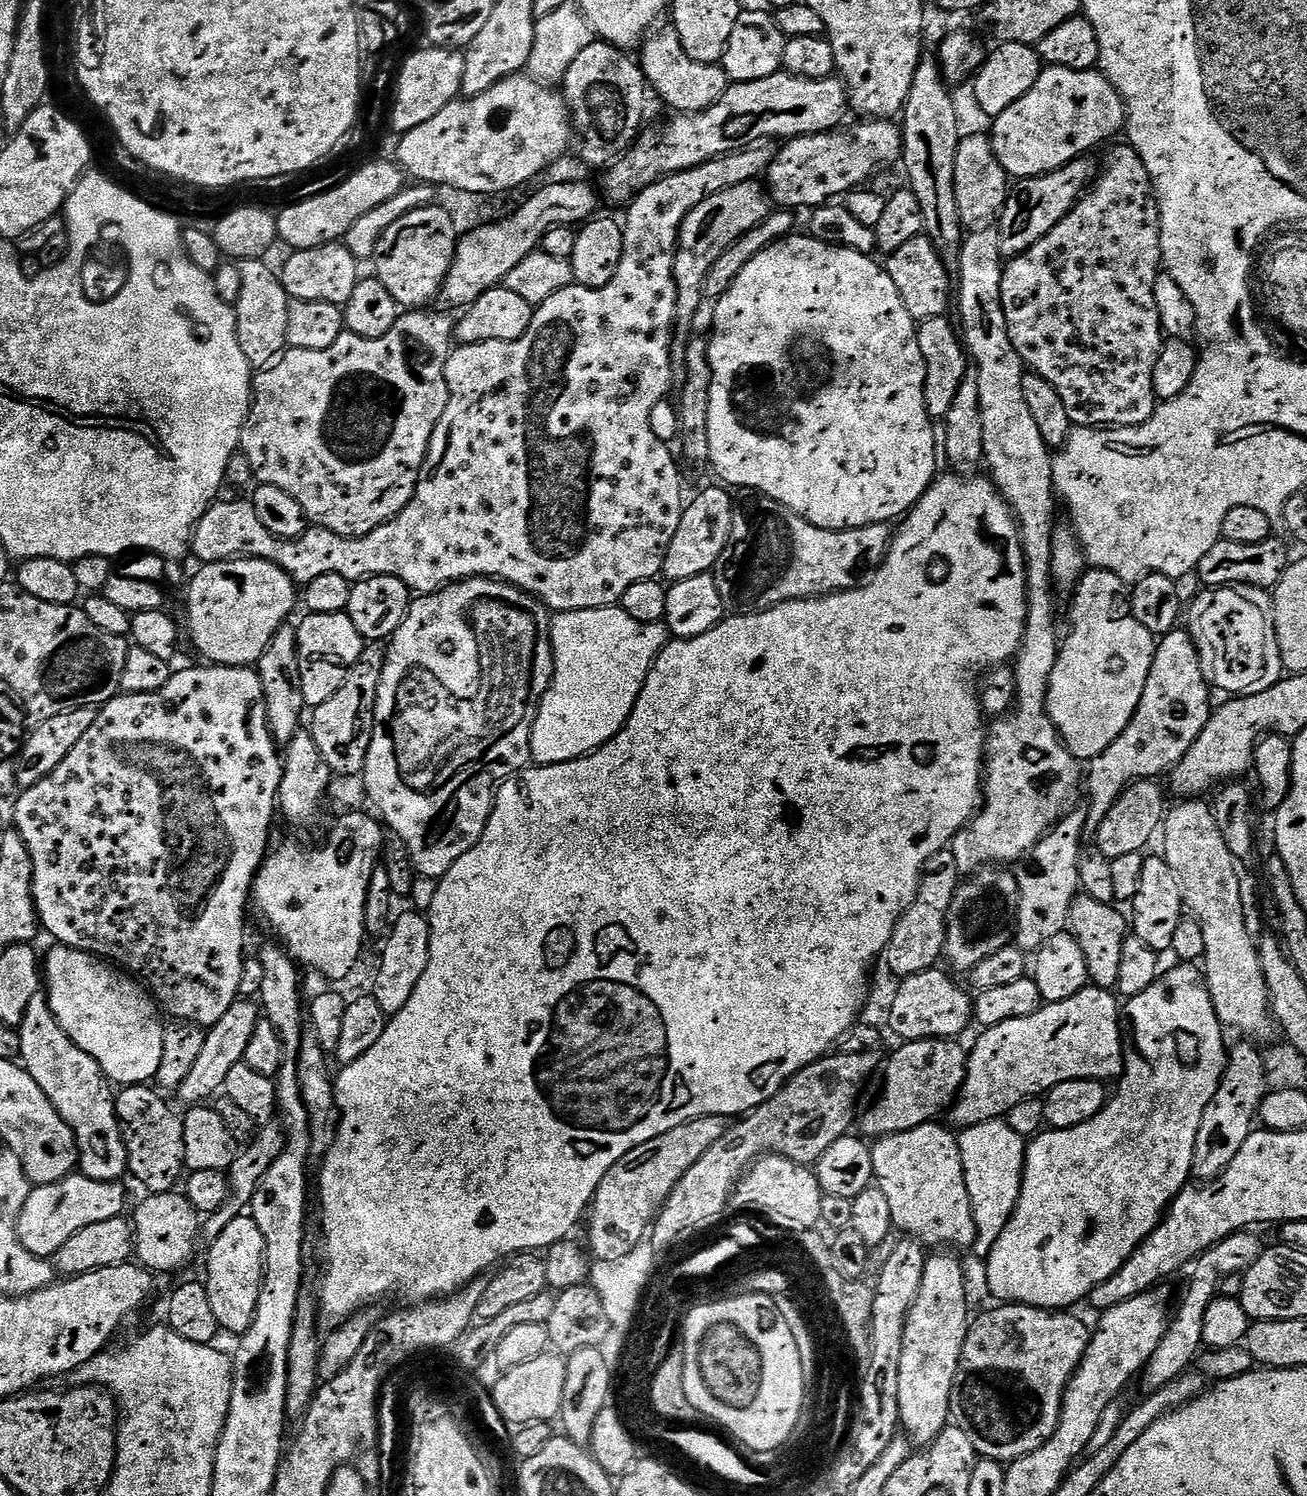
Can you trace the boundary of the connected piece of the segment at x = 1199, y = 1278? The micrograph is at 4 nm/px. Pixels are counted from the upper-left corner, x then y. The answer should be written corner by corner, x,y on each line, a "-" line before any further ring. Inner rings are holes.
1245,1230
1230,1234
1225,1240
1213,1244
1192,1261
1187,1269
1189,1272
1188,1281
1184,1284
1184,1297
1181,1300
1179,1297
1178,1307
1172,1319
1168,1321
1166,1334
1162,1342
1158,1342
1158,1350
1154,1350
1148,1364
1145,1364
1142,1369
1145,1393
1162,1390
1166,1382
1170,1382
1175,1376
1180,1376
1193,1367
1204,1344
1202,1318
1206,1314
1206,1306
1210,1306
1210,1302
1216,1299
1220,1291
1220,1279
1235,1272
1243,1273
1266,1251
1266,1244
1263,1244
1254,1233
1255,1231

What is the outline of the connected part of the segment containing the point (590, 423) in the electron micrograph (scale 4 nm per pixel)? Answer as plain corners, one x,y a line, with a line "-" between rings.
762,140
762,141
760,141
760,143
758,143
758,144
752,144
752,145
750,145
750,146
749,146
749,147
748,147
748,148
740,148
740,149
738,149
738,151
736,151
736,152
731,152
731,153
730,153
730,154
726,154
726,155
725,155
725,156
719,156
719,158
718,158
718,159
716,159
716,160
711,160
711,161
710,161
710,162
702,162
702,163
701,163
701,164
699,164
699,165
698,165
698,166
694,166
694,167
693,167
693,168
691,168
691,169
690,169
690,170
682,170
682,171
681,171
681,172
675,172
675,173
674,173
674,174
670,174
670,175
669,175
669,176
664,176
664,177
663,177
663,178
662,178
662,179
660,179
660,180
655,180
655,181
654,181
654,182
653,182
653,183
652,183
652,184
651,184
651,185
650,185
650,186
649,186
649,188
643,188
643,189
642,189
642,190
641,190
641,192
640,192
640,193
638,193
638,194
637,194
637,196
634,196
634,197
632,197
632,199
631,199
631,201
630,201
630,209
631,209
631,208
632,208
632,212
628,212
628,213
626,213
626,214
625,214
625,216
622,216
622,227
623,227
623,230
624,230
624,253
623,253
623,254
622,254
622,258
621,258
621,259
620,259
620,261
619,261
619,262
618,262
618,270
617,270
617,271
616,271
616,273
615,273
615,274
614,274
614,278
610,278
610,282
606,282
606,286
602,286
602,287
601,287
601,288
587,288
587,287
586,287
586,286
582,286
582,285
581,285
581,284
577,284
577,283
575,283
575,282
573,282
573,284
571,284
571,285
570,285
570,286
569,286
569,287
568,287
568,288
563,288
563,289
562,289
562,290
558,290
558,294
554,294
554,295
553,295
553,296
551,296
551,297
550,297
550,298
546,298
546,302
542,302
542,303
541,303
541,304
539,304
539,306
538,306
538,307
537,307
537,308
536,308
536,309
535,309
535,311
533,311
533,313
532,313
532,321
531,321
531,322
530,322
530,326
529,326
529,327
528,327
528,329
527,329
527,330
526,330
526,334
522,334
522,338
518,338
518,339
517,339
517,340
515,340
515,341
514,341
514,342
478,342
478,343
477,343
477,344
460,344
460,345
459,345
459,346
456,346
456,347
453,347
453,348
452,348
452,349
451,349
451,351
449,351
449,354
448,354
448,361
447,361
447,362
446,362
446,370
445,370
445,371
444,371
444,373
445,373
445,374
446,374
446,386
447,386
447,387
448,387
448,401
447,401
447,402
446,402
446,410
442,410
442,418
438,418
438,426
437,426
437,427
436,427
436,429
435,429
435,430
434,430
434,434
433,434
433,435
432,435
432,437
431,437
431,438
430,438
430,446
429,446
429,447
428,447
428,453
427,453
427,454
426,454
426,458
425,458
425,459
424,459
424,465
423,465
423,466
422,466
422,470
421,470
421,471
420,471
420,477
419,477
419,478
418,478
418,482
417,482
417,483
416,483
416,489
415,489
415,490
414,490
414,498
410,498
410,502
409,502
409,503
408,503
408,505
407,505
407,506
405,506
405,507
404,507
404,509
403,509
403,510
402,510
402,514
398,514
398,515
397,515
397,516
395,516
395,517
394,517
394,518
393,518
393,520
391,520
391,521
390,521
390,522
386,522
386,523
385,523
385,524
383,524
383,525
382,525
382,526
378,526
378,530
370,530
370,534
366,534
366,535
365,535
365,536
339,536
339,535
338,535
338,534
334,534
334,533
333,533
333,532
331,532
331,531
330,531
330,530
326,530
326,529
325,529
325,528
318,528
318,527
315,527
315,526
310,526
310,527
308,527
308,529
307,529
307,530
306,530
306,531
304,531
304,532
303,532
303,533
302,533
302,535
301,535
301,536
299,536
299,537
298,537
298,538
294,538
294,539
293,539
293,540
287,540
287,539
286,539
286,538
274,538
274,534
270,534
270,530
266,530
266,526
262,526
262,522
258,522
258,514
254,514
254,506
253,506
253,505
252,505
252,502
251,502
251,499
248,499
248,498
244,498
244,500
224,500
224,499
225,499
225,498
220,498
220,499
217,499
217,501
216,501
216,503
215,503
215,504
211,504
211,505
210,505
210,506
209,506
209,507
208,507
208,509
207,509
207,510
206,510
206,514
202,514
202,518
201,518
201,519
200,519
200,521
198,521
198,523
196,523
196,529
194,529
194,531
193,531
193,532
192,532
192,547
191,547
191,549
190,549
190,552
191,552
191,555
192,555
192,556
193,556
193,557
194,557
194,556
195,556
195,555
196,555
196,556
197,556
197,558
198,558
198,559
200,559
200,561
199,561
199,563
200,563
200,564
201,564
201,565
206,565
206,564
213,564
213,563
214,563
214,562
222,562
222,561
223,561
223,560
235,560
235,559
237,559
237,558
247,558
247,559
249,559
249,560
265,560
265,561
266,561
266,562
274,562
274,566
278,566
278,567
279,567
279,568
281,568
281,570
283,570
283,571
284,571
284,573
286,573
286,574
287,574
287,575
288,575
288,576
289,576
289,578
290,578
290,579
291,579
291,580
292,580
292,581
294,581
294,582
295,582
295,584
297,584
297,585
298,585
298,586
303,586
303,585
305,585
305,584
309,584
309,583
310,583
310,582
314,582
314,578
318,578
318,577
319,577
319,576
320,576
320,575
321,575
321,574
342,574
342,578
346,578
346,579
347,579
347,580
350,580
350,581
353,581
353,582
355,582
355,581
357,581
357,580
362,580
362,579
364,579
364,577
365,577
365,576
393,576
393,577
394,577
394,578
398,578
398,579
399,579
399,580
401,580
401,581
402,581
402,582
406,582
406,586
407,586
407,587
408,587
408,588
410,588
410,589
412,589
412,591
413,591
413,593
416,593
416,594
427,594
427,593
430,593
430,592
439,592
439,591
440,591
440,589
441,589
441,588
446,588
446,587
448,587
448,585
450,585
450,584
455,584
455,583
456,583
456,581
457,581
457,580
475,580
475,579
477,579
477,578
495,578
495,579
498,579
498,580
502,580
502,581
505,581
505,582
507,582
507,583
510,583
510,584
512,584
512,585
514,585
514,587
516,587
516,588
520,588
520,589
521,589
521,590
522,590
522,591
523,591
523,592
529,592
529,594
531,594
531,596
535,596
535,597
536,597
536,599
537,599
537,600
539,600
539,601
540,601
540,603
541,603
541,604
543,604
543,605
544,605
544,607
545,607
545,608
547,608
547,609
549,609
549,610
551,610
551,611
552,611
552,612
553,612
553,613
557,613
557,612
573,612
573,611
574,611
574,610
586,610
586,609
587,609
587,608
611,608
611,607
613,607
613,606
616,606
616,605
619,605
619,602
620,602
620,599
621,599
621,598
622,598
622,594
626,594
626,590
630,590
630,586
634,586
634,582
642,582
642,581
643,581
643,580
654,580
654,579
657,579
657,577
659,577
659,576
660,576
660,575
661,575
661,573
663,573
663,570
664,570
664,559
665,559
665,558
666,558
666,550
670,550
670,542
671,542
671,541
672,541
672,539
674,539
674,530
678,530
678,522
682,522
682,514
683,514
683,513
684,513
684,510
685,510
685,507
686,507
686,495
685,495
685,496
684,496
684,492
683,492
683,490
682,490
682,489
680,489
680,472
679,472
679,470
678,470
678,469
676,469
676,460
677,460
677,457
676,457
676,456
675,456
675,455
674,455
674,452
673,452
673,456
674,456
674,457
672,457
672,452
671,452
671,450
670,450
670,449
672,449
672,448
671,448
671,447
669,447
669,445
668,445
668,444
667,444
667,443
664,443
664,442
662,442
662,441
660,441
660,440
659,440
659,438
658,438
658,437
657,437
657,435
655,435
655,434
654,434
654,432
653,432
653,431
652,431
652,429
651,429
651,426
650,426
650,416
651,416
651,414
652,414
652,412
653,412
653,411
654,411
654,406
656,406
656,405
657,405
657,404
659,404
659,402
660,402
660,400
662,400
662,399
665,399
665,397
667,397
667,396
668,396
668,395
669,395
669,394
668,394
668,393
667,393
667,392
668,392
668,387
670,387
670,386
671,386
671,384
672,384
672,371
674,371
674,365
673,365
673,362
672,362
672,345
673,345
673,343
674,343
674,337
672,337
672,332
673,332
673,333
674,333
674,325
675,325
675,323
676,323
676,283
675,283
675,282
674,282
674,258
675,258
675,257
676,257
676,245
677,245
677,244
679,244
679,242
680,242
680,227
681,227
681,226
682,226
682,222
683,222
683,221
684,221
684,219
685,219
685,218
686,218
686,214
690,214
690,210
694,210
694,206
698,206
698,205
699,205
699,204
700,204
700,203
701,203
701,202
702,202
702,201
703,201
703,200
704,200
704,199
706,199
706,197
707,197
707,196
713,196
713,195
714,195
714,194
718,194
718,193
719,193
719,192
721,192
721,191
722,191
722,190
726,190
726,189
727,189
727,188
729,188
729,187
730,187
730,186
738,186
738,185
739,185
739,184
746,184
746,183
749,183
749,182
752,182
752,181
755,181
755,180
756,180
756,179
757,179
757,178
758,178
758,177
761,177
761,176
762,176
762,175
763,175
763,174
764,174
764,173
765,173
765,172
766,172
766,171
767,171
767,168
768,168
768,166
769,166
769,164
770,164
770,162
771,162
771,161
772,161
772,160
773,160
773,158
774,158
774,157
775,157
775,156
776,156
776,154
777,154
777,151
778,151
778,148
777,148
777,145
776,145
776,144
775,144
775,143
773,143
773,141
771,141
771,140

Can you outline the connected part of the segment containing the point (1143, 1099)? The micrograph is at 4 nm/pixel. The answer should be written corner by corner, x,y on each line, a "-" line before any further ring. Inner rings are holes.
1183,962
1175,965
1177,968
1172,968
1163,973
1157,979
1156,983
1150,986
1150,990
1142,990
1142,994
1137,996
1127,997
1126,1003
1122,1008
1122,1020
1126,1025
1126,1047
1124,1049
1124,1070
1119,1077
1118,1083
1115,1085
1114,1091
1111,1093
1110,1099
1105,1104
1104,1109
1098,1114
1094,1114
1094,1118
1090,1118
1090,1122
1082,1122
1082,1126
1070,1126
1069,1128
1054,1128
1051,1130
1041,1130
1036,1133
1027,1141
1024,1149
1024,1173
1022,1174
1022,1186
1020,1187
1020,1193
1018,1194
1018,1202
1014,1206
1012,1211
1012,1217
1006,1222
1006,1226
1000,1234
998,1234
998,1240
994,1242
994,1246
988,1251
986,1257
986,1263
988,1263
988,1288
997,1296
997,1301
1011,1302
1013,1304
1029,1304
1031,1308
1046,1308
1049,1310
1072,1310
1075,1309
1075,1304
1080,1304
1089,1299
1092,1295
1092,1291
1118,1274
1118,1270
1122,1270
1122,1266
1128,1261
1129,1258
1138,1250
1138,1246
1143,1244
1144,1239
1148,1237
1160,1224
1163,1219
1164,1213
1168,1211
1172,1200
1182,1189
1189,1183
1192,1175
1192,1163
1194,1162
1194,1138
1198,1138
1198,1125
1202,1123
1202,1114
1206,1110
1206,1106
1210,1106
1210,1098
1214,1098
1214,1090
1218,1088
1218,1082
1222,1078
1224,1073
1224,1061
1226,1059
1226,1044
1224,1048
1224,1035
1226,1035
1226,1029
1221,1024
1218,1014
1214,1010
1214,1002
1210,998
1208,993
1208,985
1204,983
1203,971
1196,964
1186,964

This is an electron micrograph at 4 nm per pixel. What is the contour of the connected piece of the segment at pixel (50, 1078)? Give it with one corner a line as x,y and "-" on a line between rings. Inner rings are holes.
41,994
26,1006
24,1020
18,1025
22,1067
42,1086
58,1114
74,1132
80,1151
79,1171
98,1182
123,1181
128,1172
128,1155
120,1119
116,1117
113,1085
101,1072
98,1062
79,1048
58,1026
48,1005
47,995

